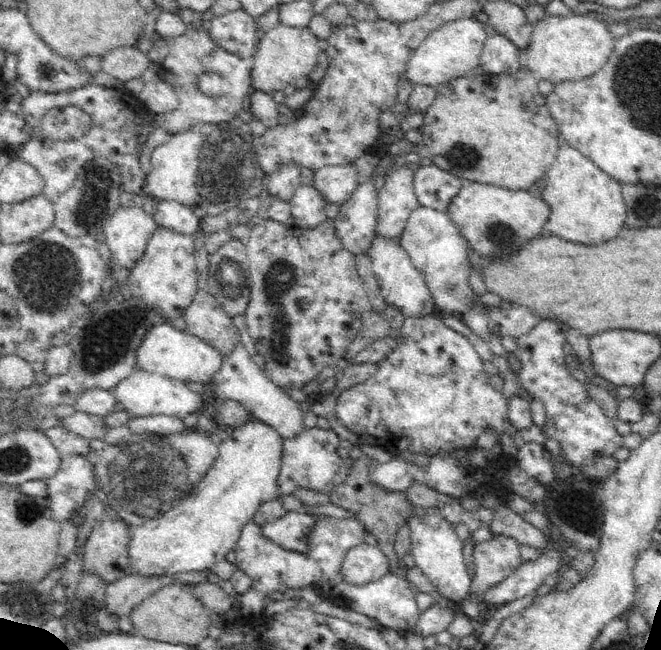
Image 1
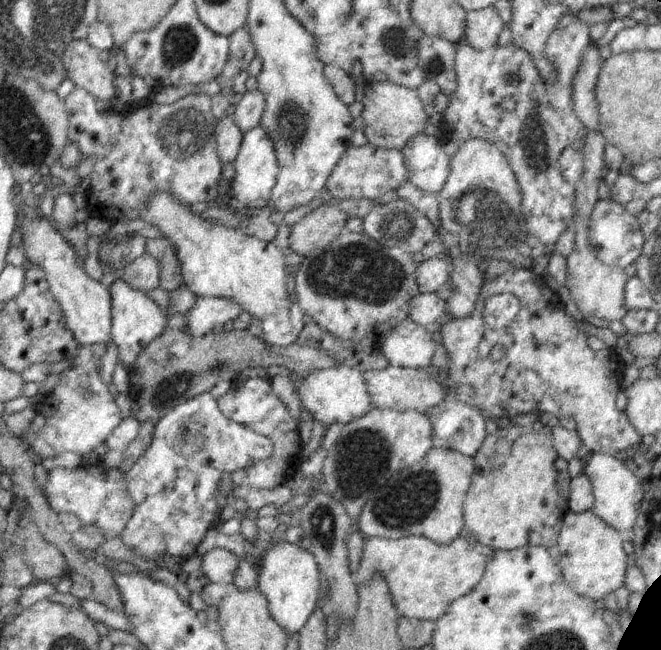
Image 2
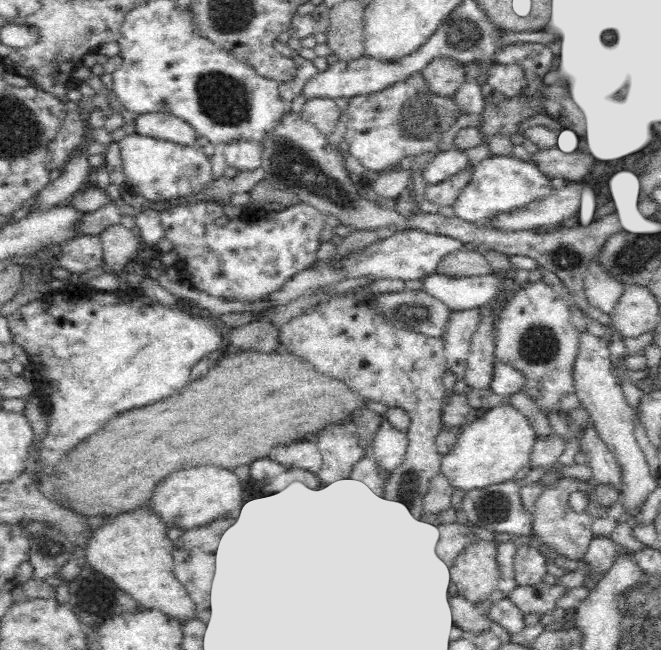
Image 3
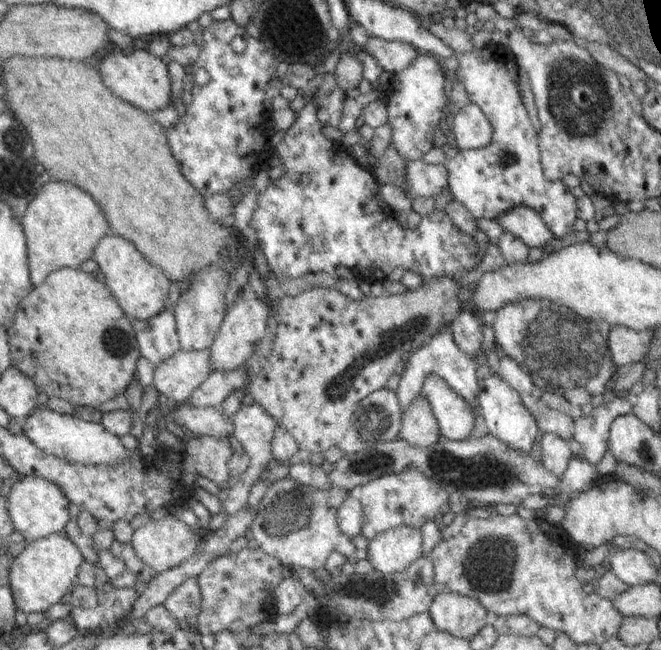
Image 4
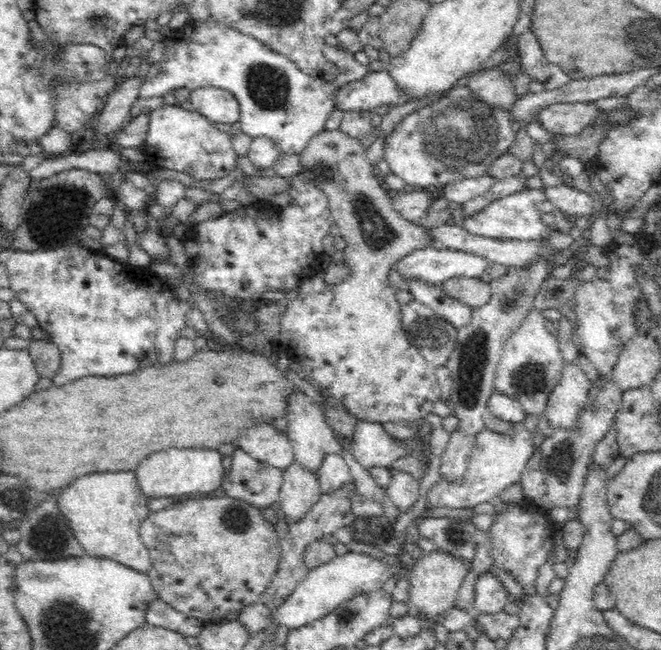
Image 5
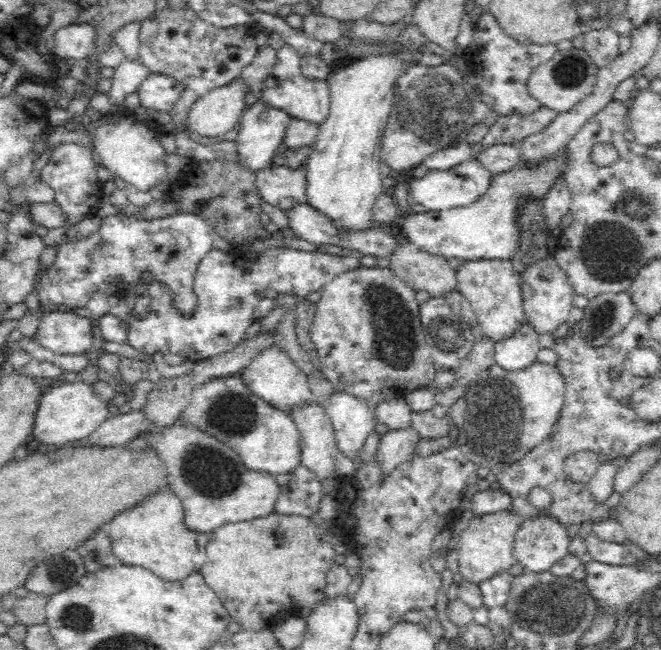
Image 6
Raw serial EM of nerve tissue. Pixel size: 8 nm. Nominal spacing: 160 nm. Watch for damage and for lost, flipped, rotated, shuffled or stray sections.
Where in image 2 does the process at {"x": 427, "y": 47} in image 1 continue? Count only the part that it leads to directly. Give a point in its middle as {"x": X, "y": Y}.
{"x": 618, "y": 498}

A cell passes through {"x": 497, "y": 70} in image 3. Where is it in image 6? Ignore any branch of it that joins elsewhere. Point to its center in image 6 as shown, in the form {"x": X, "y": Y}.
{"x": 570, "y": 77}

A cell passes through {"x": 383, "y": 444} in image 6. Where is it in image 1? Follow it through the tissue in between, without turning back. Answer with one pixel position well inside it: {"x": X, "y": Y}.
{"x": 335, "y": 183}

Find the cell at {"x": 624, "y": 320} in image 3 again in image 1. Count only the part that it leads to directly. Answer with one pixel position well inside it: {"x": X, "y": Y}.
{"x": 18, "y": 222}

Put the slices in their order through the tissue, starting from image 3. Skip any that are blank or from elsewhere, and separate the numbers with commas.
3, 5, 4, 1, 6, 2

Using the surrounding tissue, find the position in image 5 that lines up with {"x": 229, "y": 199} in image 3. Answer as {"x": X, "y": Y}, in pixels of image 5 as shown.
{"x": 253, "y": 183}

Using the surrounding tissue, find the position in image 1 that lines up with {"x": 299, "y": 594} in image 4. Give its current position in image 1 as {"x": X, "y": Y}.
{"x": 158, "y": 116}

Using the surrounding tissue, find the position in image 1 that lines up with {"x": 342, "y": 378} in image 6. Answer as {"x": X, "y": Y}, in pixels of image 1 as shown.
{"x": 342, "y": 272}

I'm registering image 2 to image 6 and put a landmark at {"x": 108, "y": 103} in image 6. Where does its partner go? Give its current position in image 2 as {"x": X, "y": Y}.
{"x": 31, "y": 421}

